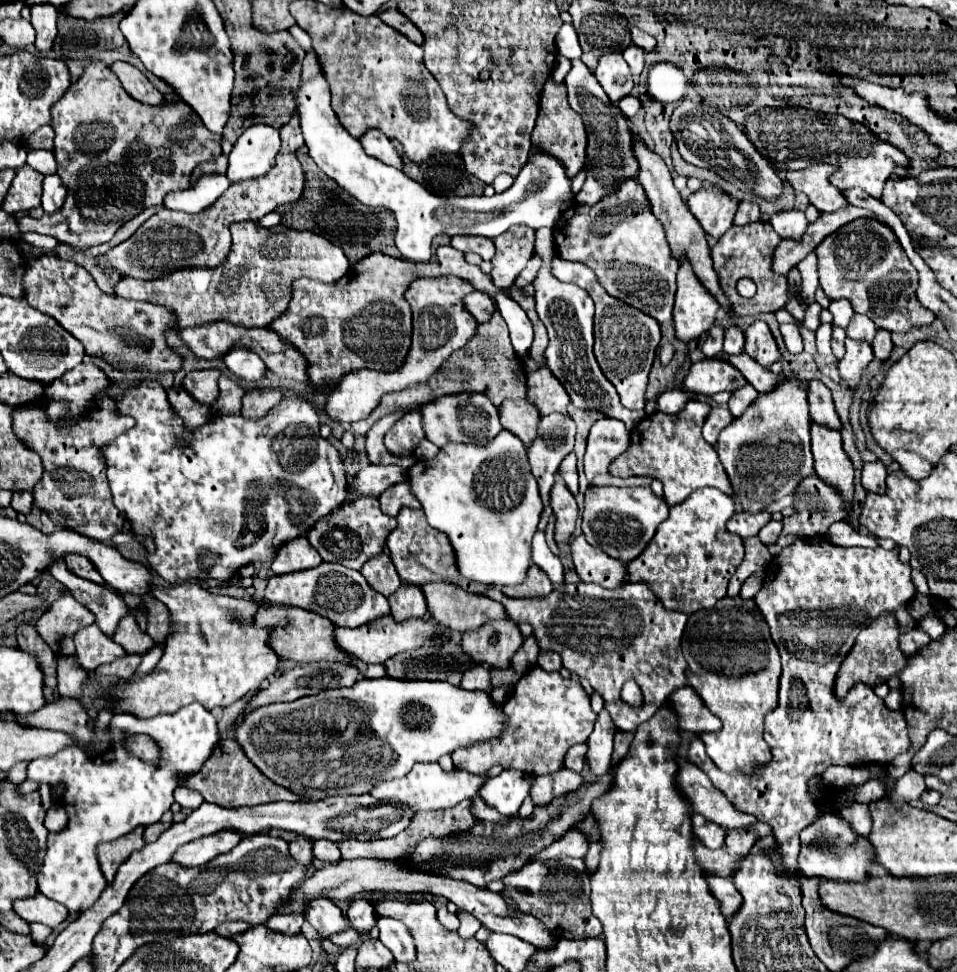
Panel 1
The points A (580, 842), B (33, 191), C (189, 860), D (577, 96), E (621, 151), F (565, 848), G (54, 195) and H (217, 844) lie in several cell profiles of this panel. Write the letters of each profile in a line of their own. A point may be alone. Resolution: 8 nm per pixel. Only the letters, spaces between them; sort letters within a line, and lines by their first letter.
A F
B
C H
D E
G

